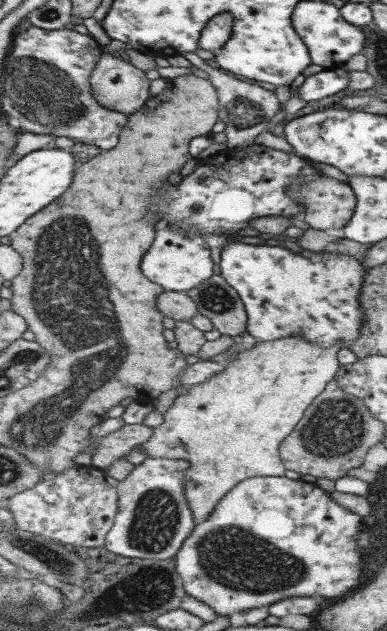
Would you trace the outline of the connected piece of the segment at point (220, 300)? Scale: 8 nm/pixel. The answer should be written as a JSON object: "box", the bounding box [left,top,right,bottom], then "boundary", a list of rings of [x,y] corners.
{"box":[186,273,249,337],"boundary":[[[220,273],[186,293],[197,302],[199,314],[215,322],[221,334],[234,337],[246,330],[249,316],[244,301]]]}

